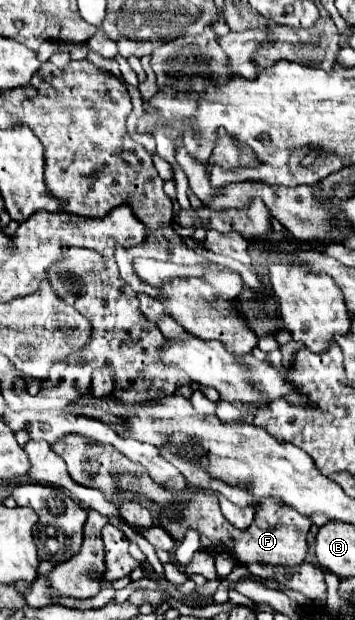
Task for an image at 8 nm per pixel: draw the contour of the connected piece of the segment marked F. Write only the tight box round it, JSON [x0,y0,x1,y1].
[158,490,312,566]

